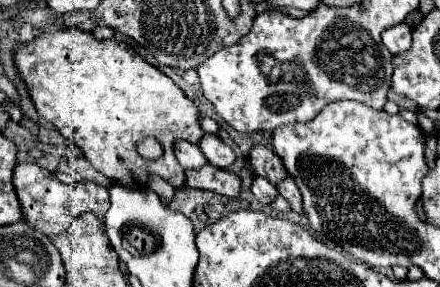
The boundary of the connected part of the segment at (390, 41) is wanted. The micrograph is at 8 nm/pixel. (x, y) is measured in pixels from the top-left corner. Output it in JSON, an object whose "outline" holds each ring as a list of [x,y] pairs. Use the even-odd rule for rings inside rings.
{"outline":[[[405,22],[395,24],[395,26],[387,28],[387,30],[381,34],[381,40],[383,40],[383,44],[389,48],[391,54],[405,52],[405,50],[409,50],[409,46],[411,46],[411,26],[405,24]]]}

